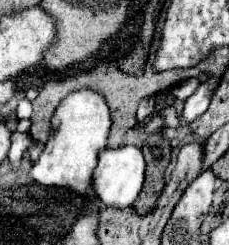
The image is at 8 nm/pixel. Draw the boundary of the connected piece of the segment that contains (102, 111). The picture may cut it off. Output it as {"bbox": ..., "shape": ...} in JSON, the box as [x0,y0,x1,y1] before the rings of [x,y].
{"bbox":[30,88,110,196],"shape":[[[82,88],[68,94],[54,110],[46,148],[30,170],[32,178],[44,186],[70,188],[80,196],[88,196],[88,192],[92,192],[92,174],[98,162],[98,152],[108,148],[110,128],[110,106],[106,104],[106,98],[100,92]]]}

